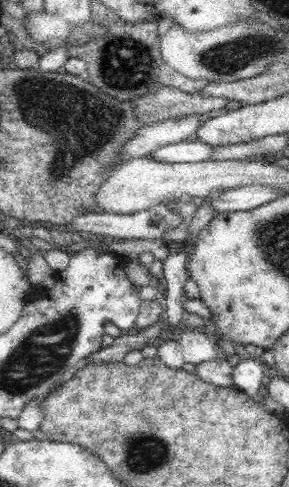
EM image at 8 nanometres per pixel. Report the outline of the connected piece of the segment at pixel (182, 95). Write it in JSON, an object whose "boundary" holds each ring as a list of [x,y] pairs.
{"boundary":[[[165,86],[154,93],[134,97],[130,103],[135,107],[135,117],[142,127],[166,119],[180,119],[224,110],[229,100],[222,97],[200,97],[199,93],[190,94]]]}

